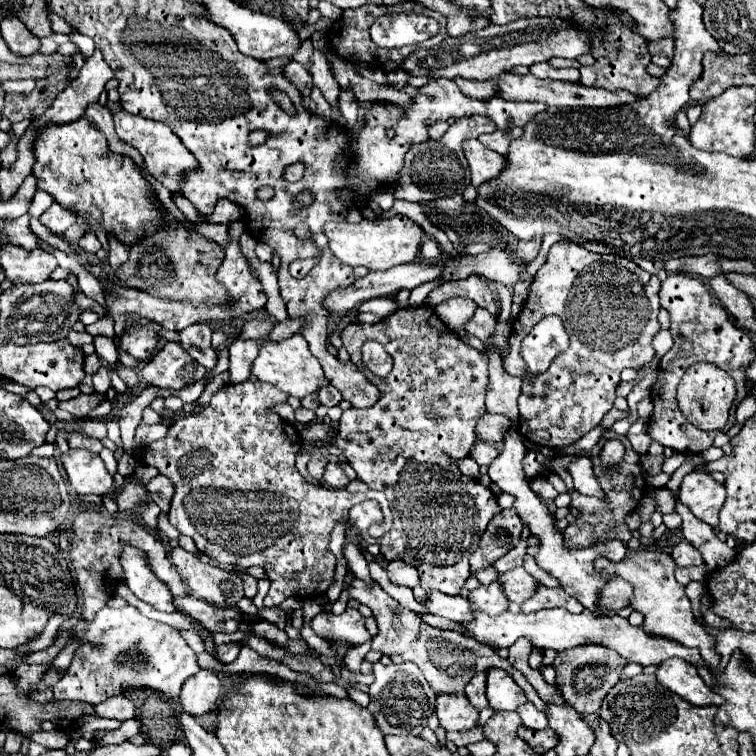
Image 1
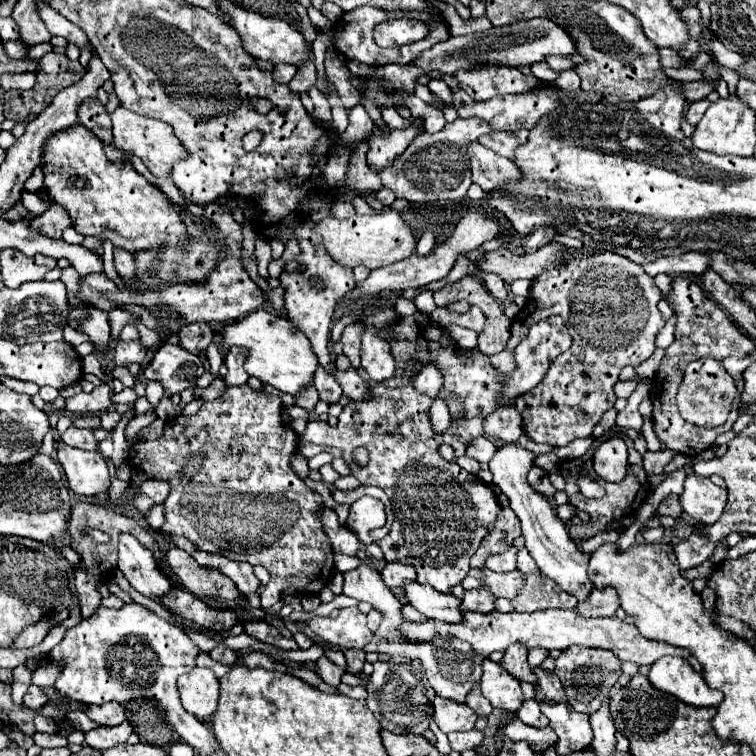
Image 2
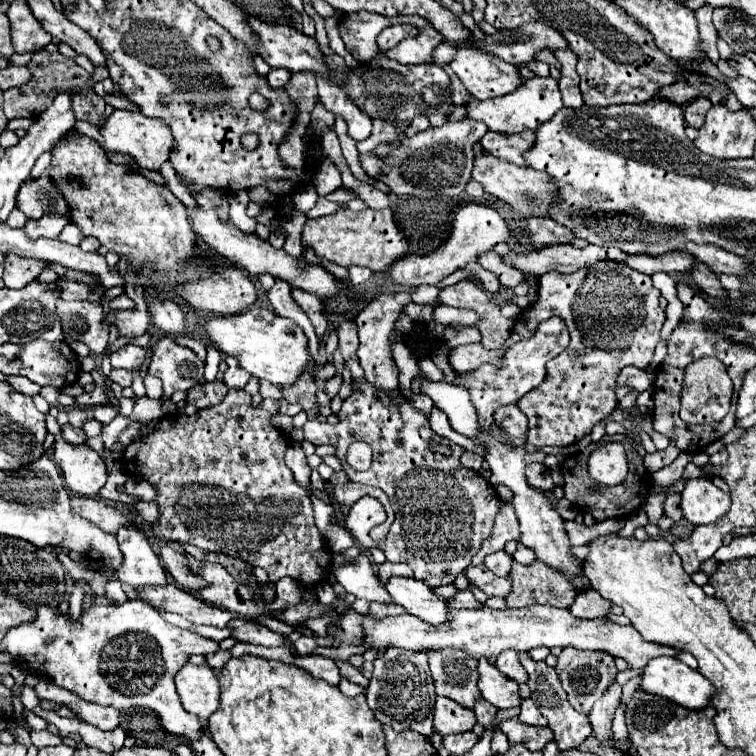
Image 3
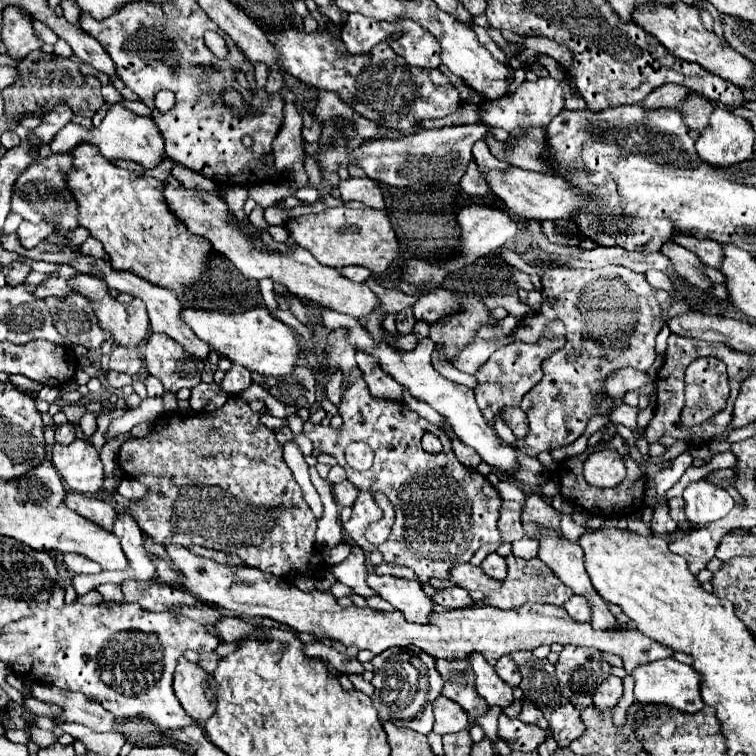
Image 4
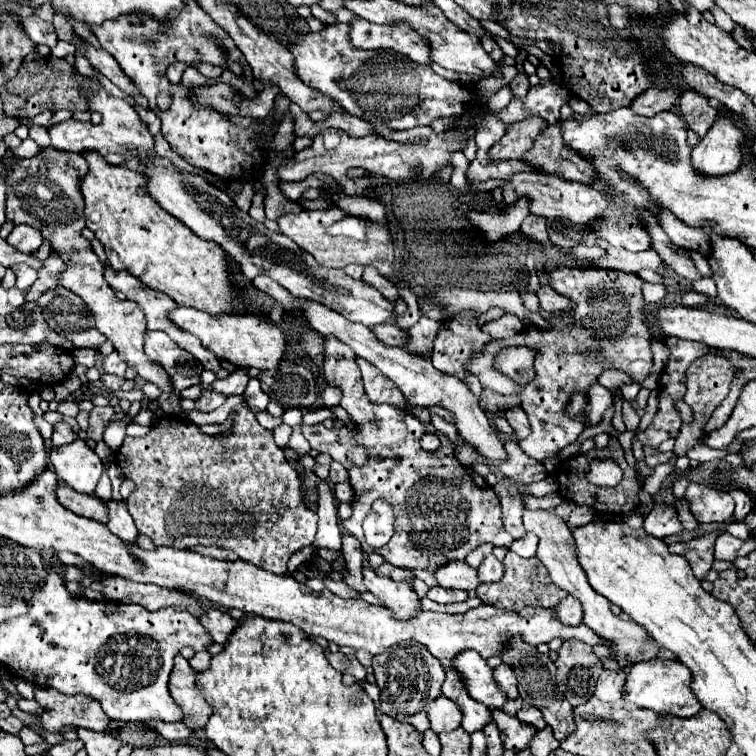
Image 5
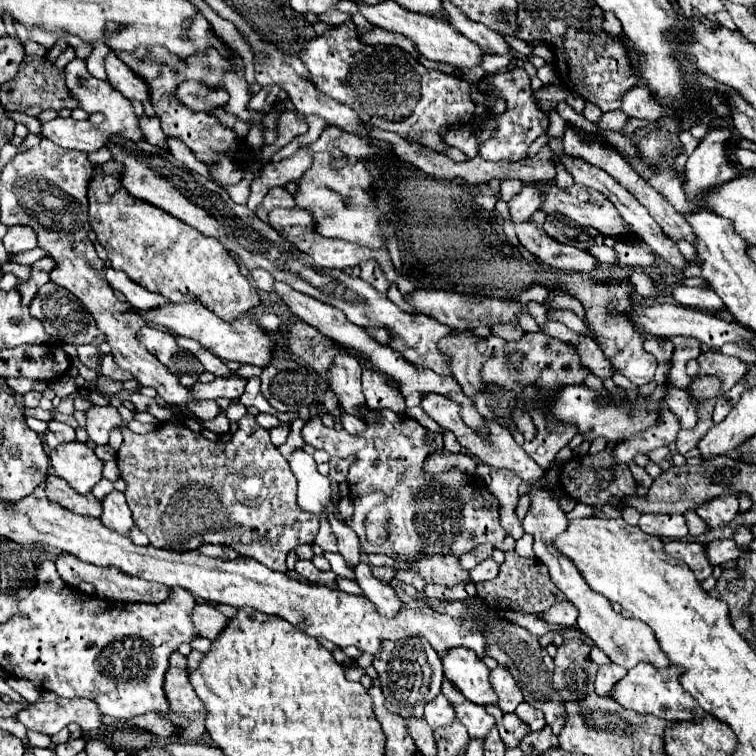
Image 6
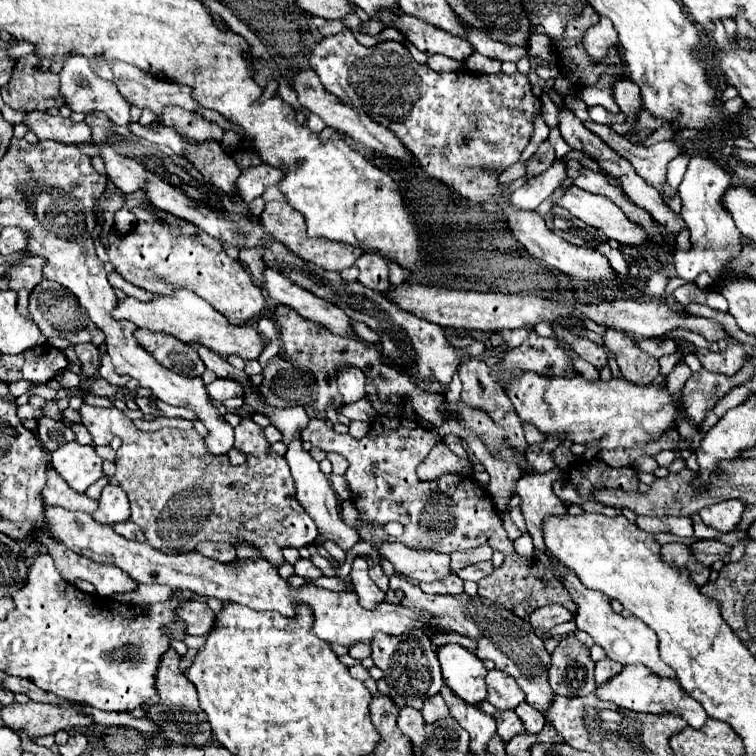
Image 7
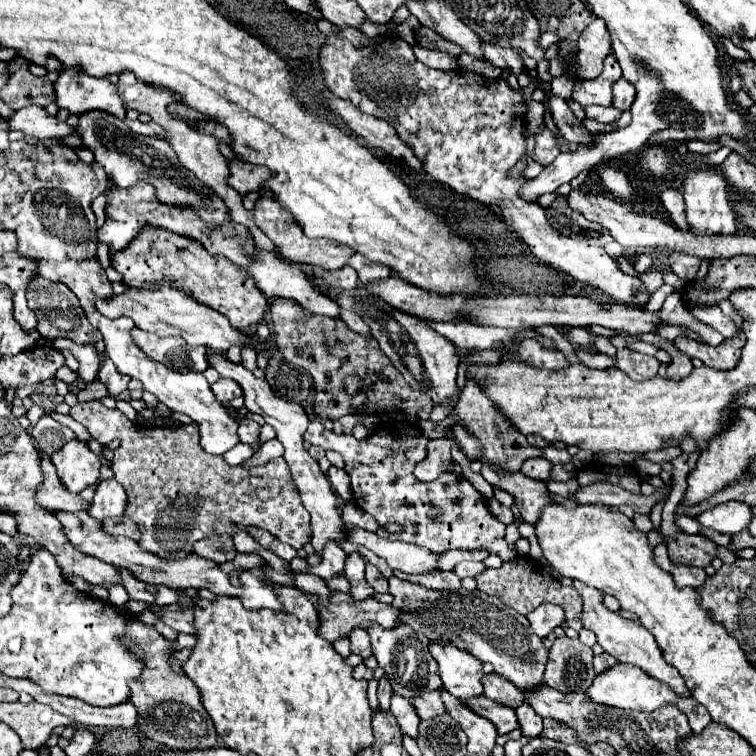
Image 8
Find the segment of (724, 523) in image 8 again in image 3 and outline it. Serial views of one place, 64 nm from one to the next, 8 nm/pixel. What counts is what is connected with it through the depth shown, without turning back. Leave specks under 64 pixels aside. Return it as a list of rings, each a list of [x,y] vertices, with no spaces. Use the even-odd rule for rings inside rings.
[[[710,478],[688,480],[682,490],[682,512],[692,524],[712,524],[730,510],[732,498],[710,482]]]

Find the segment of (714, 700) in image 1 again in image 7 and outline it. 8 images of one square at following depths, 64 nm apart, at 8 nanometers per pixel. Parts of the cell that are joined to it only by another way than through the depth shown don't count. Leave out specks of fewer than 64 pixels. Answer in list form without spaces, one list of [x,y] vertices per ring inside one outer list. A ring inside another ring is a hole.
[[[642,664],[624,666],[616,676],[612,676],[604,684],[596,686],[594,694],[598,700],[614,702],[616,706],[626,708],[626,710],[634,710],[634,712],[650,712],[650,714],[676,712],[696,730],[700,730],[704,726],[704,722],[708,720],[706,710],[696,700],[692,700],[692,696],[688,696],[676,680],[662,680],[660,676],[648,672],[648,668],[644,668]]]

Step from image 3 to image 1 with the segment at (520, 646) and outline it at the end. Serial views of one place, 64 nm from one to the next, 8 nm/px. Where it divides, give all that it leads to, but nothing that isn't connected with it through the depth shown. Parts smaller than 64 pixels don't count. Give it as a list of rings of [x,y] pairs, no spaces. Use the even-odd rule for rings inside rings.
[[[564,608],[556,610],[540,610],[534,614],[512,614],[512,612],[502,612],[498,616],[484,616],[480,612],[474,612],[474,618],[462,626],[462,634],[484,644],[484,646],[496,646],[496,648],[510,648],[518,638],[528,638],[532,646],[548,650],[554,648],[558,652],[572,648],[572,646],[582,646],[582,644],[600,644],[606,648],[616,650],[622,658],[628,662],[638,662],[642,666],[648,664],[660,664],[666,658],[684,658],[686,662],[698,666],[704,664],[700,658],[700,652],[696,648],[686,648],[682,644],[672,644],[670,640],[660,640],[658,636],[648,636],[640,626],[628,624],[626,618],[620,616],[594,616],[592,612],[584,610],[580,614],[572,614]]]

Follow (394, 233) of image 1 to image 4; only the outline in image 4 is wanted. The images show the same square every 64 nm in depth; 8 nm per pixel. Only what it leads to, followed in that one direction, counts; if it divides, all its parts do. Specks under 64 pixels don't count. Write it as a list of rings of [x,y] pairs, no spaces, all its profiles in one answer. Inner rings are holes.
[[[326,208],[320,214],[308,214],[308,216],[298,216],[288,222],[284,222],[284,228],[288,230],[290,238],[300,244],[304,250],[312,252],[312,256],[330,268],[344,268],[350,264],[356,266],[366,266],[374,274],[384,274],[390,264],[394,262],[398,254],[398,240],[396,234],[390,226],[388,212],[386,210],[350,210],[350,208]],[[342,224],[358,224],[360,232],[358,234],[340,234],[338,228]]]

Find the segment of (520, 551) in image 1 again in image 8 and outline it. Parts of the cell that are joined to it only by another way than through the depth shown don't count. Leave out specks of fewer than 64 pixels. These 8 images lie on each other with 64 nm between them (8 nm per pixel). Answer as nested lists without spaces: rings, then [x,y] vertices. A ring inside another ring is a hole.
[[[460,562],[460,564],[456,564],[454,566],[454,572],[460,576],[460,578],[466,578],[466,576],[476,576],[476,574],[480,574],[482,570],[484,570],[486,566],[482,564],[482,562]]]

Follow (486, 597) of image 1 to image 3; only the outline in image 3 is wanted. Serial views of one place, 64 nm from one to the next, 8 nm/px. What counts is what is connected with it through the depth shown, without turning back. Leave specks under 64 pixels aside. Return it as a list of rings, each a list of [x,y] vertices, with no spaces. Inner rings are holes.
[[[462,590],[456,592],[456,596],[452,596],[448,600],[448,608],[480,608],[482,604],[472,596],[470,590]]]

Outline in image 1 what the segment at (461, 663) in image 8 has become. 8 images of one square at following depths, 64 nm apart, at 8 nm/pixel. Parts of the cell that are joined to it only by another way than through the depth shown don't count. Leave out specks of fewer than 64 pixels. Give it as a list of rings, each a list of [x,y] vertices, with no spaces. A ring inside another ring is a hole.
[[[488,668],[486,672],[486,698],[494,710],[516,710],[526,702],[524,692],[502,668]]]

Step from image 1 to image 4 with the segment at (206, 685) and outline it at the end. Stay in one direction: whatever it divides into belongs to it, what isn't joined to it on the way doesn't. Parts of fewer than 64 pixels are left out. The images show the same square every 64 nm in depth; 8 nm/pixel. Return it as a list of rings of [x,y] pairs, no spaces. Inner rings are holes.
[[[186,658],[178,660],[176,672],[174,672],[174,694],[180,700],[186,714],[196,724],[204,724],[216,710],[202,690],[202,684],[206,680],[208,680],[208,674],[202,668],[188,662]]]

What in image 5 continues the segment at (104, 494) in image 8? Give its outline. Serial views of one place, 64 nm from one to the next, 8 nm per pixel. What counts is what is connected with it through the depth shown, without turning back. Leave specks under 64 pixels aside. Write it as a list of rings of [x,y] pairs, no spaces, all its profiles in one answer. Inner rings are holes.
[[[108,500],[106,502],[108,506],[108,522],[106,526],[116,534],[120,536],[124,542],[134,542],[136,536],[138,536],[138,530],[134,526],[134,520],[126,508],[126,502],[124,500]]]

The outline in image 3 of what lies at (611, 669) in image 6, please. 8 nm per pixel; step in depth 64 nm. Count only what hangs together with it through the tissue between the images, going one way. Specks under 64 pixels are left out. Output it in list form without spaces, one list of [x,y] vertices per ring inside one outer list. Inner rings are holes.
[[[612,682],[600,700],[596,700],[592,712],[590,712],[590,724],[596,736],[600,736],[600,740],[608,738],[608,734],[612,734],[612,718],[614,718],[614,710],[618,706],[622,698],[622,688],[618,682]]]

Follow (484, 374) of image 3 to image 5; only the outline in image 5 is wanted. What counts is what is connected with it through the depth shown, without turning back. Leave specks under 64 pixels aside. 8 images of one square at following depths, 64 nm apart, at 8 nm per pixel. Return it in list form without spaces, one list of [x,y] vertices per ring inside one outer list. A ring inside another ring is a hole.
[[[514,346],[500,350],[500,354],[494,360],[494,366],[496,370],[514,378],[518,384],[526,384],[528,380],[532,380],[532,360],[534,352],[530,348]],[[484,390],[482,392],[482,410],[484,412],[498,412],[498,410],[504,410],[504,406],[516,406],[520,404],[520,398],[518,396],[502,396],[502,394],[496,394],[492,390]]]

